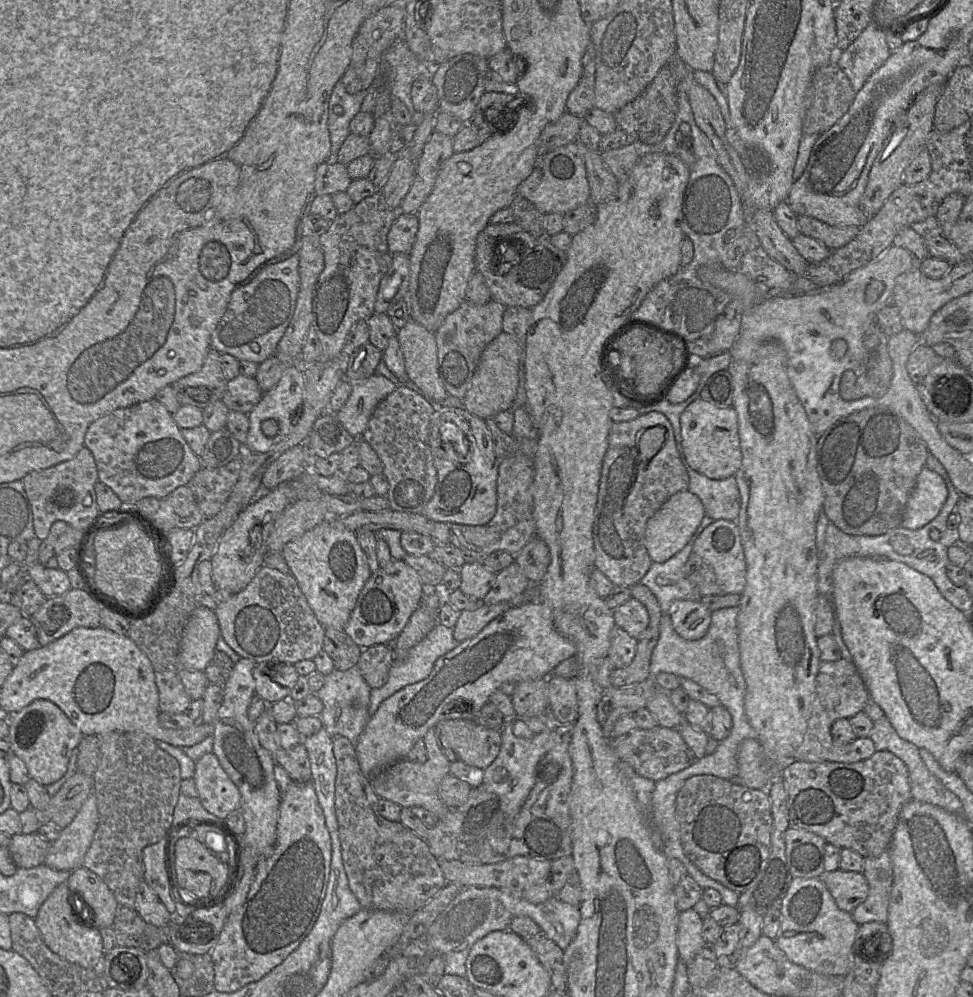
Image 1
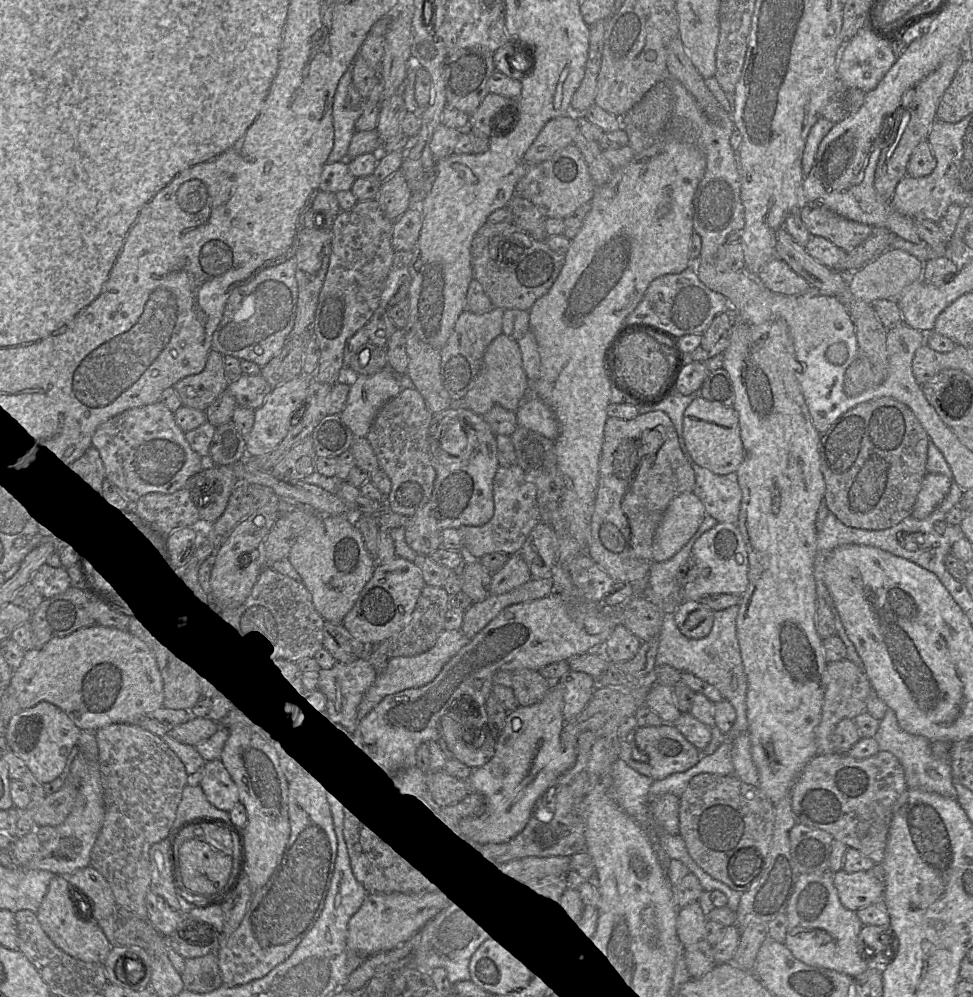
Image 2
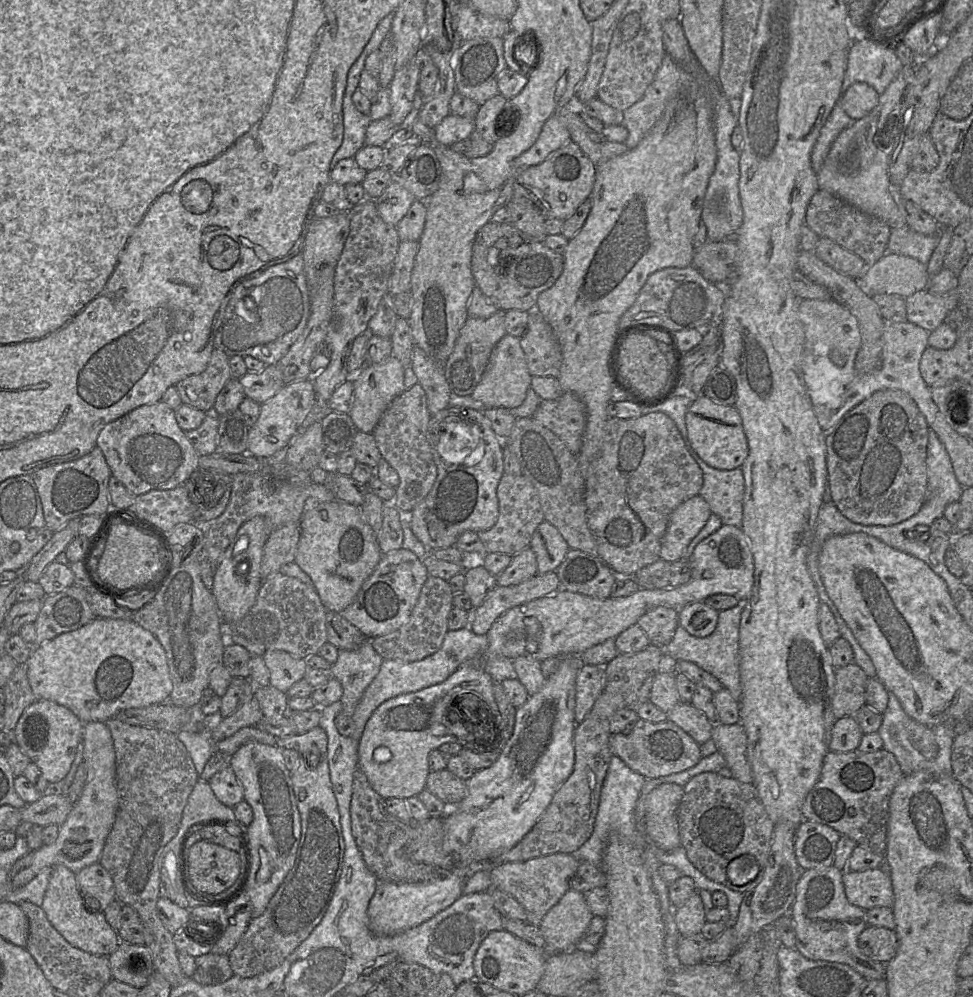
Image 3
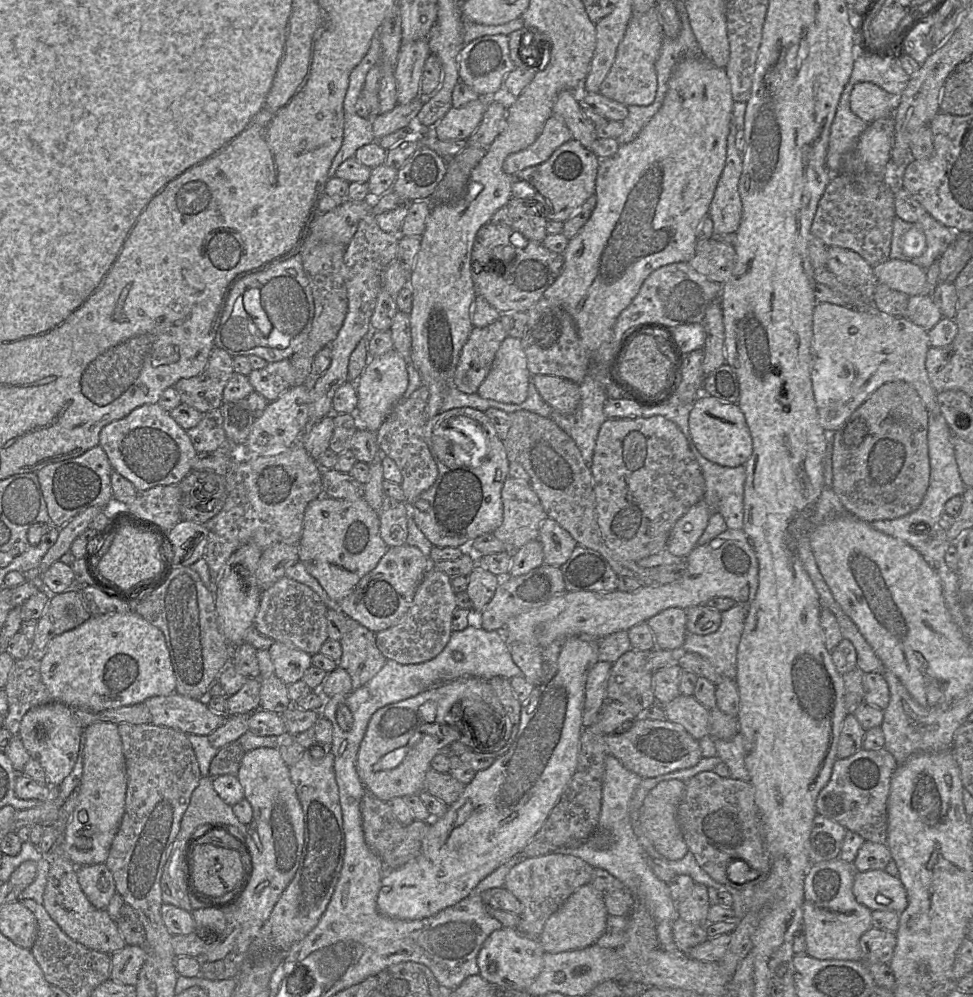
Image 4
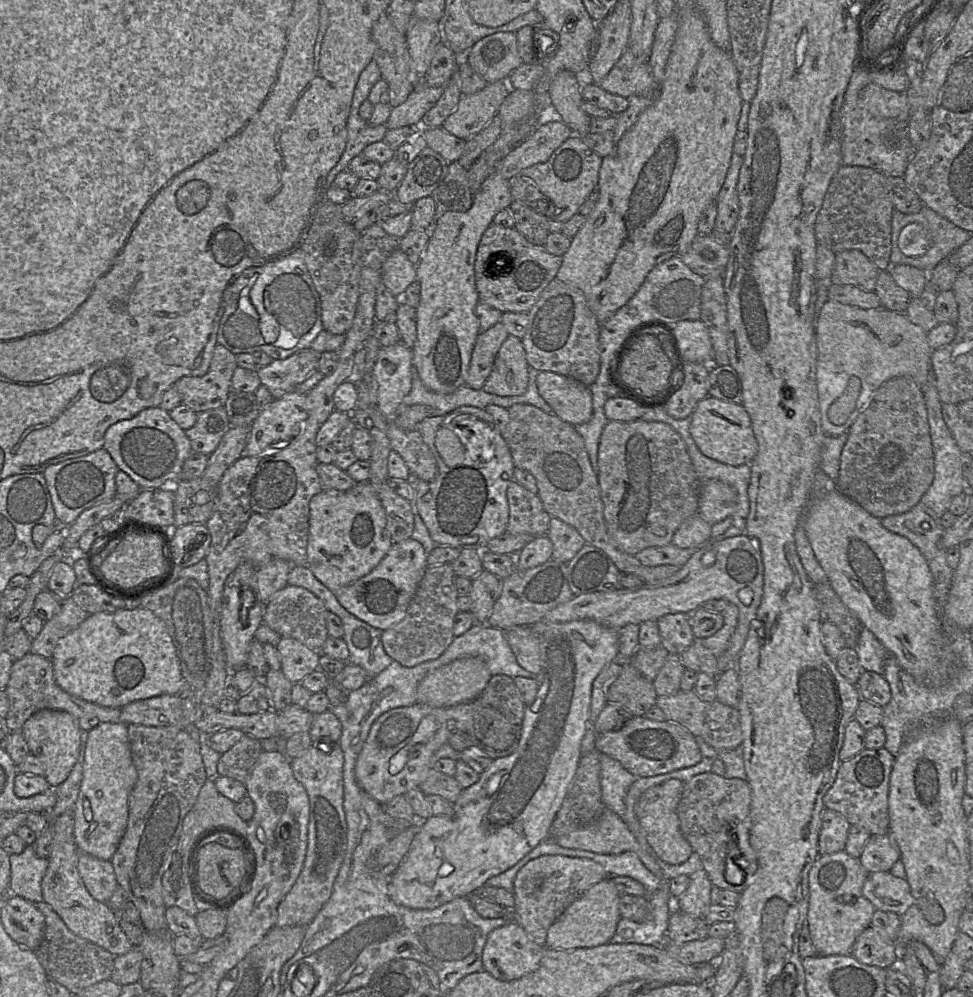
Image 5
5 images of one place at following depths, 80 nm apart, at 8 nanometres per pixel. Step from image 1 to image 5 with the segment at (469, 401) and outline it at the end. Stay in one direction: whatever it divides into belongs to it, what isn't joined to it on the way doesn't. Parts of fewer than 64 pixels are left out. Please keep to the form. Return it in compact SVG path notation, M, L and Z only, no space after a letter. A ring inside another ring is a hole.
M508 335L501 345L490 375L482 389L498 396L519 396L526 392L529 364L522 340Z

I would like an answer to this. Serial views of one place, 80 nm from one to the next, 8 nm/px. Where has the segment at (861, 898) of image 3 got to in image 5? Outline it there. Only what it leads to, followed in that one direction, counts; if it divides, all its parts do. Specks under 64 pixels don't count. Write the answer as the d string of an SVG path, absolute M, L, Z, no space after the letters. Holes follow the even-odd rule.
M889 872L870 873L864 882L862 893L876 910L893 912L902 916L914 903L906 879Z

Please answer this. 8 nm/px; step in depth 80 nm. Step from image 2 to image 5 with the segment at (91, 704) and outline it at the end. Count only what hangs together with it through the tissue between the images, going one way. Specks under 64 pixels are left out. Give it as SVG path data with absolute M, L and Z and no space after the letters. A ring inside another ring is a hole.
M137 607L89 614L74 630L62 637L51 657L54 678L65 692L109 708L121 708L133 701L186 690L176 648L162 619L151 610Z

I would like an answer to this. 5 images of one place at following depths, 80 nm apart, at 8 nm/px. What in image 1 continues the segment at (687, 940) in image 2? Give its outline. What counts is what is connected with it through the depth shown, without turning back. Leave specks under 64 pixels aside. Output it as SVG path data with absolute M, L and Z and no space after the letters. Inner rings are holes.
M694 908L680 912L677 946L679 959L688 963L706 942L703 938L703 919Z

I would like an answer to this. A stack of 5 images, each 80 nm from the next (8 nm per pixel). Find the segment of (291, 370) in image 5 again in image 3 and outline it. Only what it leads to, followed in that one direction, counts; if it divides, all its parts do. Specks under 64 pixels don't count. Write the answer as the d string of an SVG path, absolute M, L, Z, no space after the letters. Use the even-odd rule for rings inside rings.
M267 365L261 373L247 372L238 379L245 397L263 404L285 385L283 375L277 365Z

